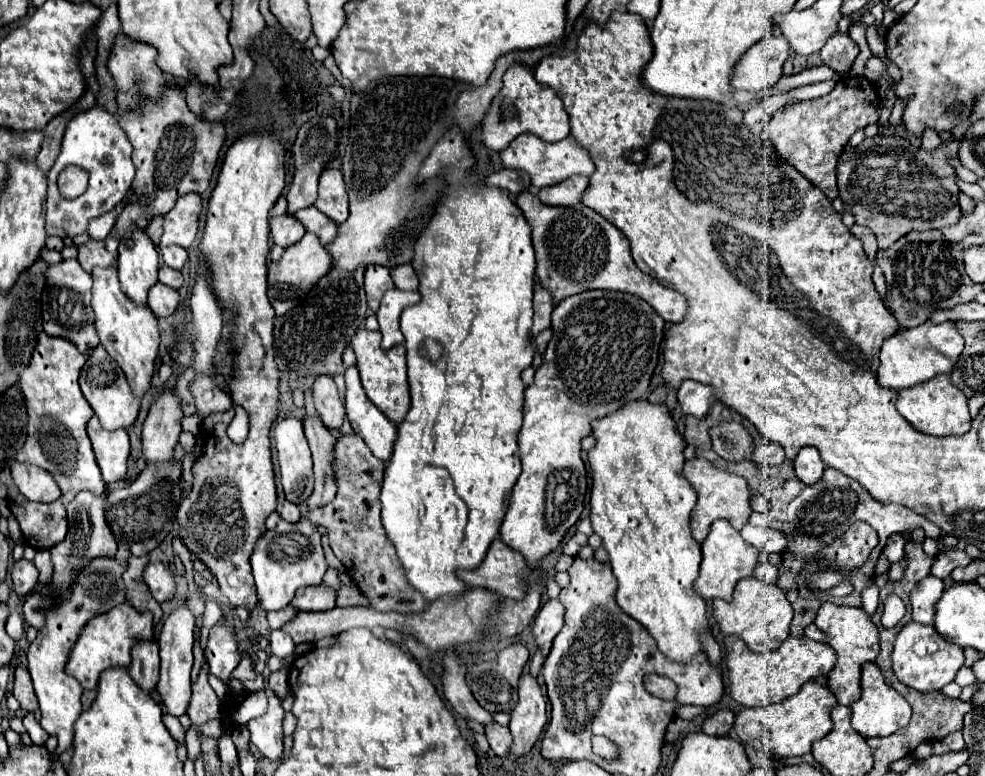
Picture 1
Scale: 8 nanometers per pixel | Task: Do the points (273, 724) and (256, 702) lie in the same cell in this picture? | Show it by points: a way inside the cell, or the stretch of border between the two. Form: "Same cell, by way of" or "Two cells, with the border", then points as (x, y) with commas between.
Two cells, with the border (247, 725), (251, 720), (253, 720), (253, 718), (259, 718), (259, 716), (263, 716), (263, 714), (267, 712), (267, 706), (269, 706), (269, 698)

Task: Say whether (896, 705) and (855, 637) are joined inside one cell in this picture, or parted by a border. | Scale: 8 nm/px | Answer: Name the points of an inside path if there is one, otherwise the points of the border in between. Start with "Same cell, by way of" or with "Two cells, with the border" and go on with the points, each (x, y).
Two cells, with the border (851, 707), (851, 704), (854, 704), (857, 700), (859, 700), (862, 694), (861, 674), (863, 664), (866, 664), (867, 662), (874, 662)

